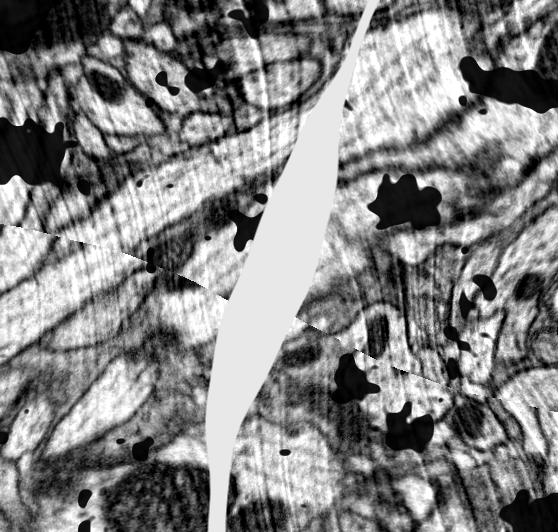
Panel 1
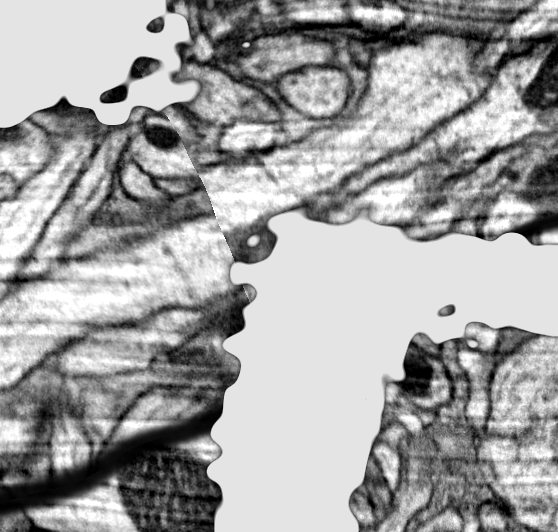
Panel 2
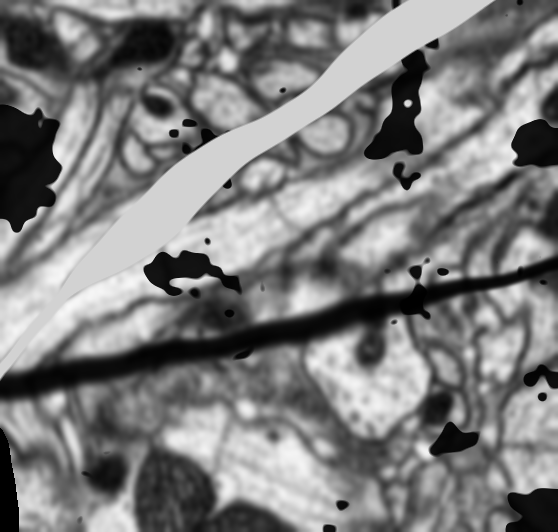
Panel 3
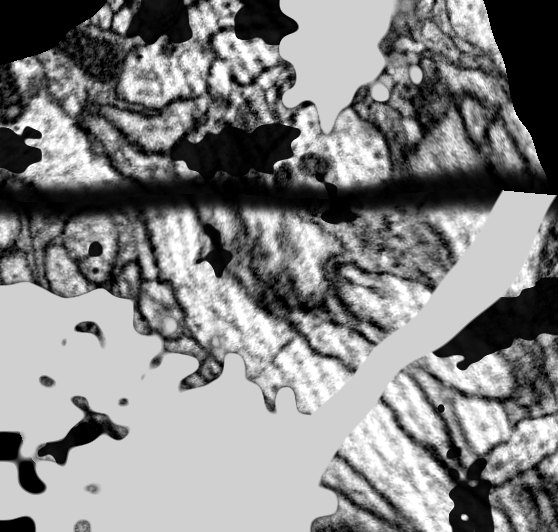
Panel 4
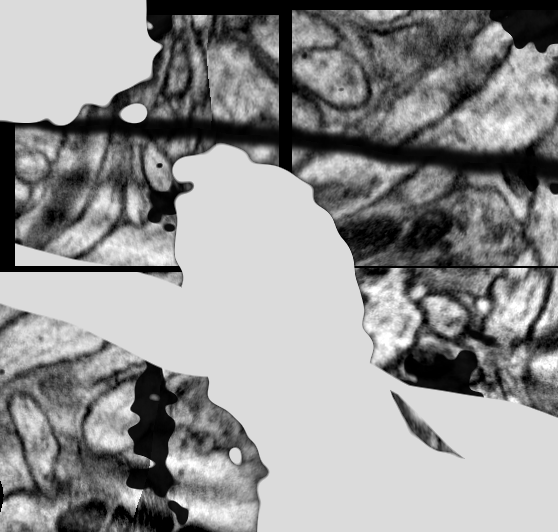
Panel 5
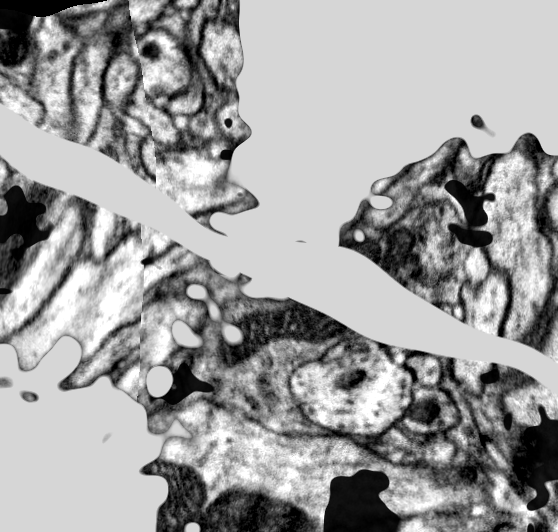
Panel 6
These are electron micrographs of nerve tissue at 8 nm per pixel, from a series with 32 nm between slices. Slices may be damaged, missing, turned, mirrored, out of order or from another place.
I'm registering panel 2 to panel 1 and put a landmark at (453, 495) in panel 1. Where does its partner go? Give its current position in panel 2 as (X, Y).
(410, 460)

